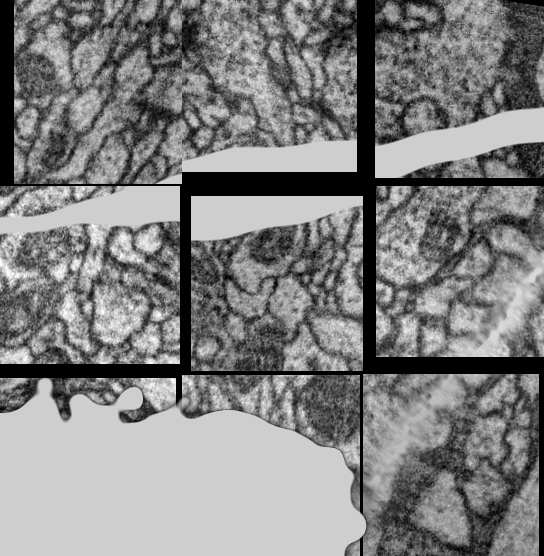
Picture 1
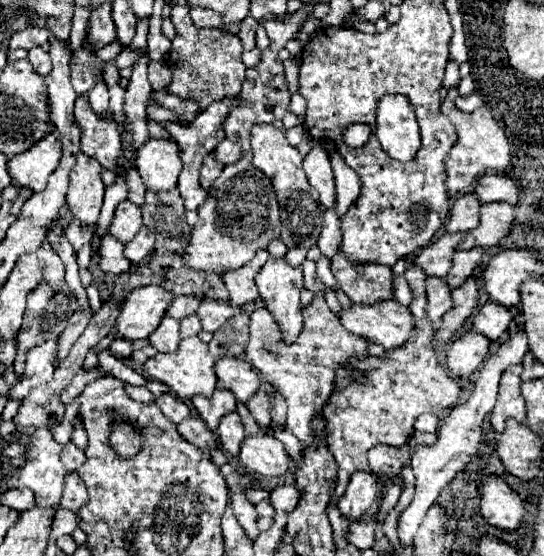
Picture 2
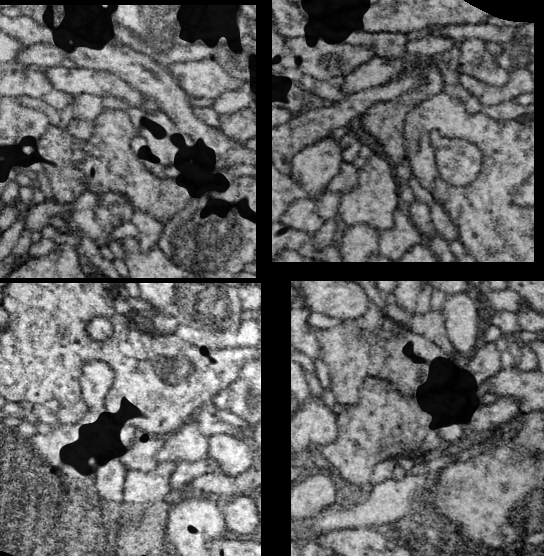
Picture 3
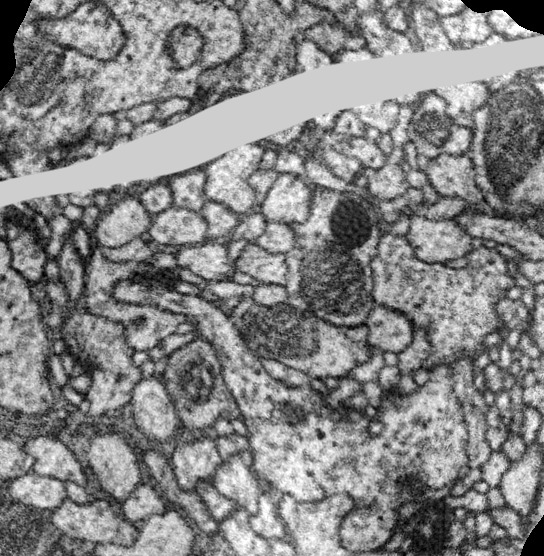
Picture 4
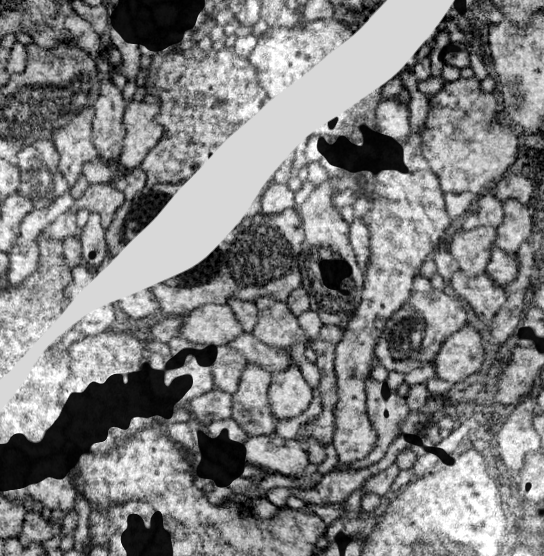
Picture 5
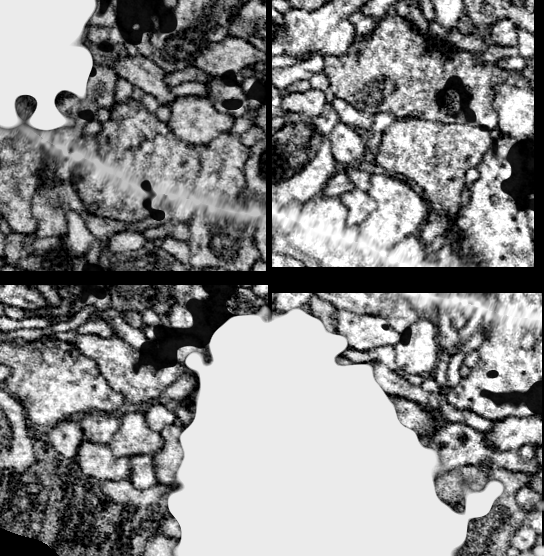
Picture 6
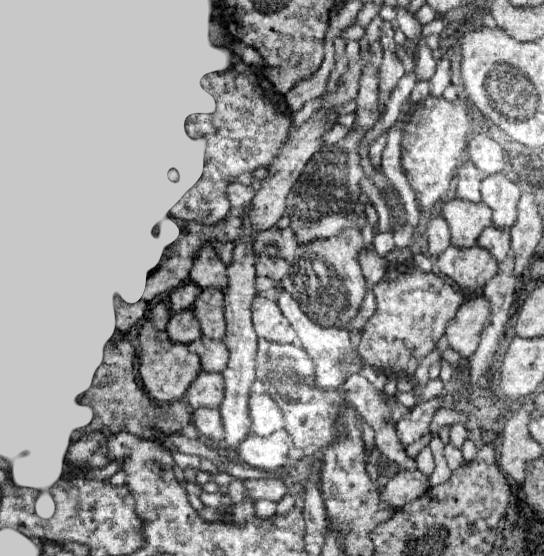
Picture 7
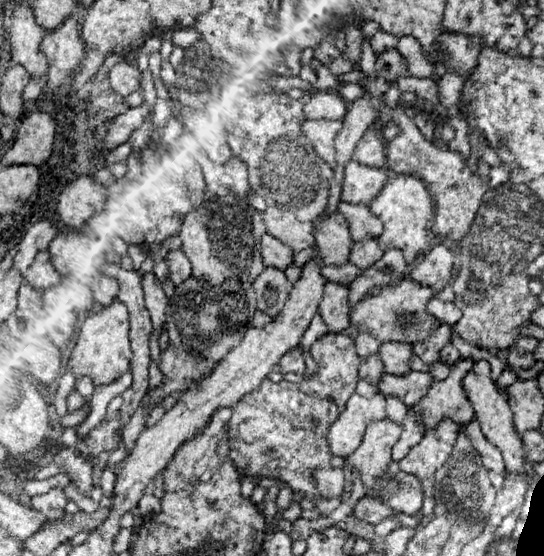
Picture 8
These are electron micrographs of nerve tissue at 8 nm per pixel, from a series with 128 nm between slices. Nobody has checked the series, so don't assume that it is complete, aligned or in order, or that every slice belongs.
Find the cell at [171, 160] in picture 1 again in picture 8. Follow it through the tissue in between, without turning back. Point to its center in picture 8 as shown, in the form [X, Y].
[345, 433]

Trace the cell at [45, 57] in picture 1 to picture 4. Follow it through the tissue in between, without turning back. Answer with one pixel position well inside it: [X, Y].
[515, 174]

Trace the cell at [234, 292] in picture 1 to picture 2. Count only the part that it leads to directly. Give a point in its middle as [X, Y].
[241, 284]

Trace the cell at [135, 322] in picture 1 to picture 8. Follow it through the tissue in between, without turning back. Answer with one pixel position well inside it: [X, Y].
[330, 236]

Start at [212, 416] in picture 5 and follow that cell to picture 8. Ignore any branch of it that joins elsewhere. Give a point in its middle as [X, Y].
[360, 183]

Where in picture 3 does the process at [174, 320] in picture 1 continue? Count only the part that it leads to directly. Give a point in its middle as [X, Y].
[328, 206]

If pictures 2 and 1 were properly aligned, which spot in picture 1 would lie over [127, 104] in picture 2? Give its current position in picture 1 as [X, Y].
[164, 72]

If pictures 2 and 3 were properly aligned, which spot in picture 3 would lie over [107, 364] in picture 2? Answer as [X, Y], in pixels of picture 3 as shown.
[386, 124]

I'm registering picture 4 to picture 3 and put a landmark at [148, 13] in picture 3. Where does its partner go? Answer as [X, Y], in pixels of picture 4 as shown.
[528, 153]

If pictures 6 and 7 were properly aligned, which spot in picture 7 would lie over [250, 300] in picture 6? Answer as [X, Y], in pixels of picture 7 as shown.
[293, 279]

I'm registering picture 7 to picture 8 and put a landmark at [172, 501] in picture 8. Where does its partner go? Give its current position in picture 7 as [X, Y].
[320, 31]

